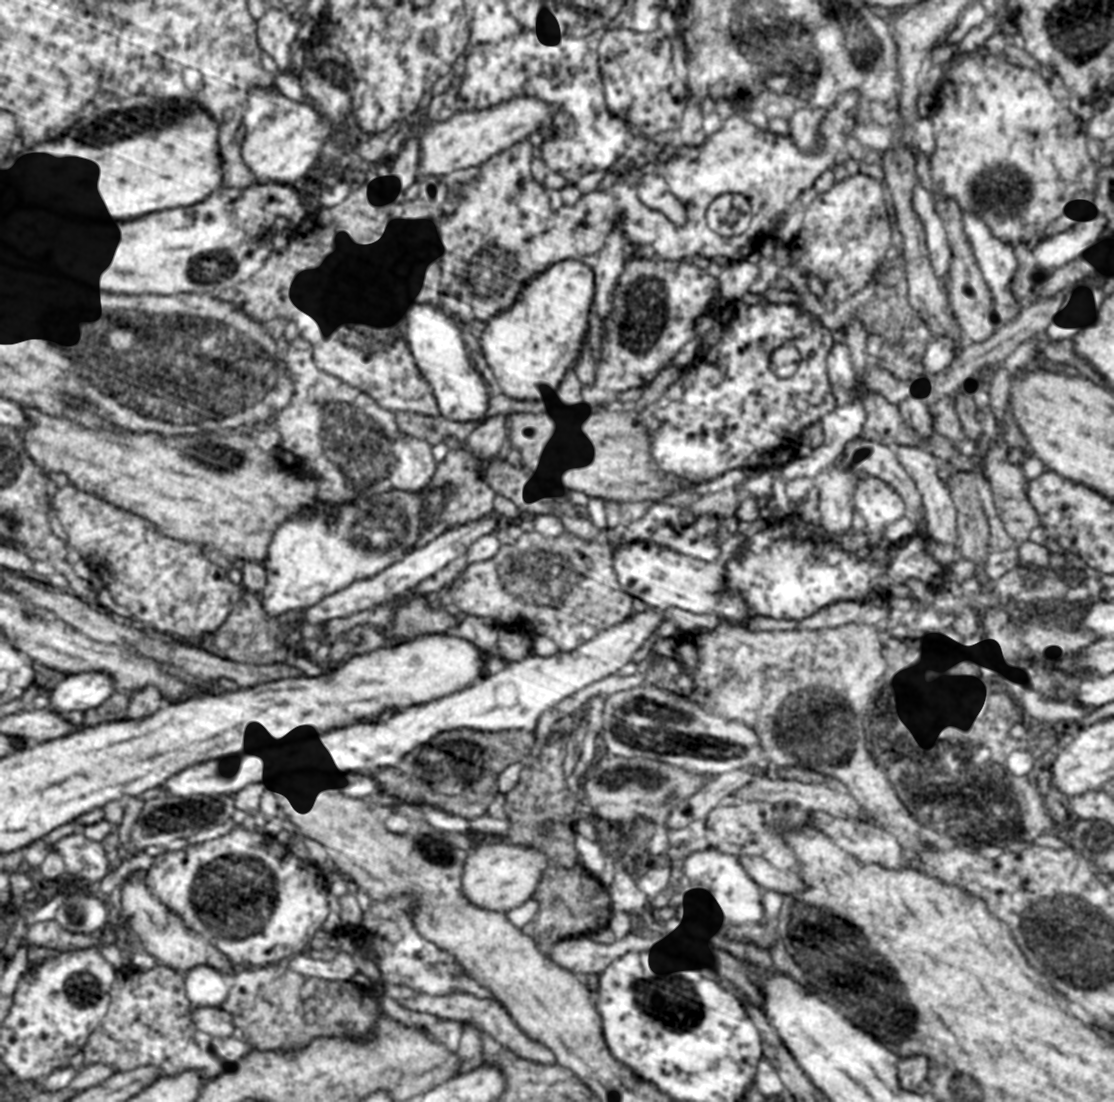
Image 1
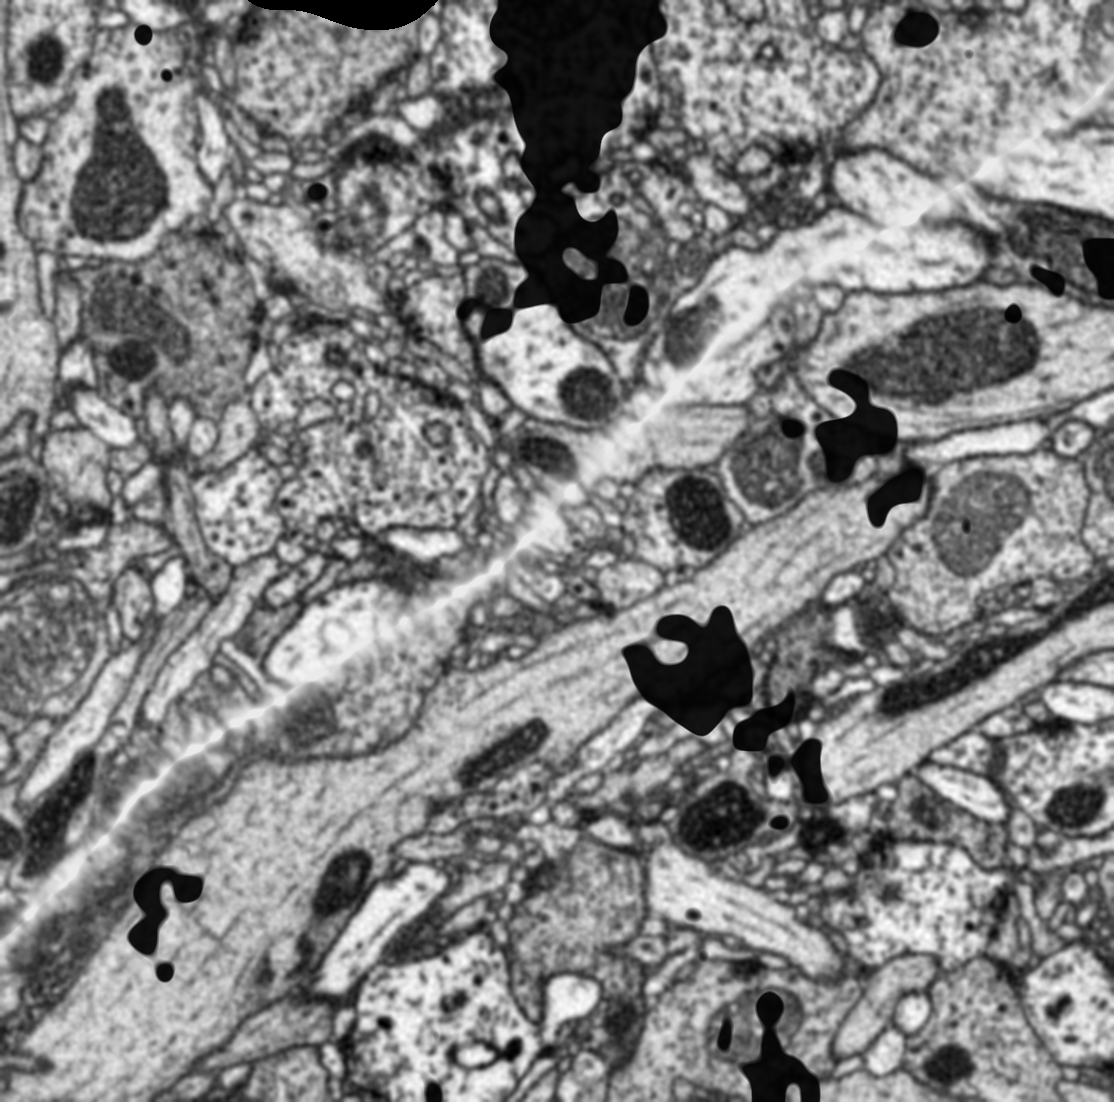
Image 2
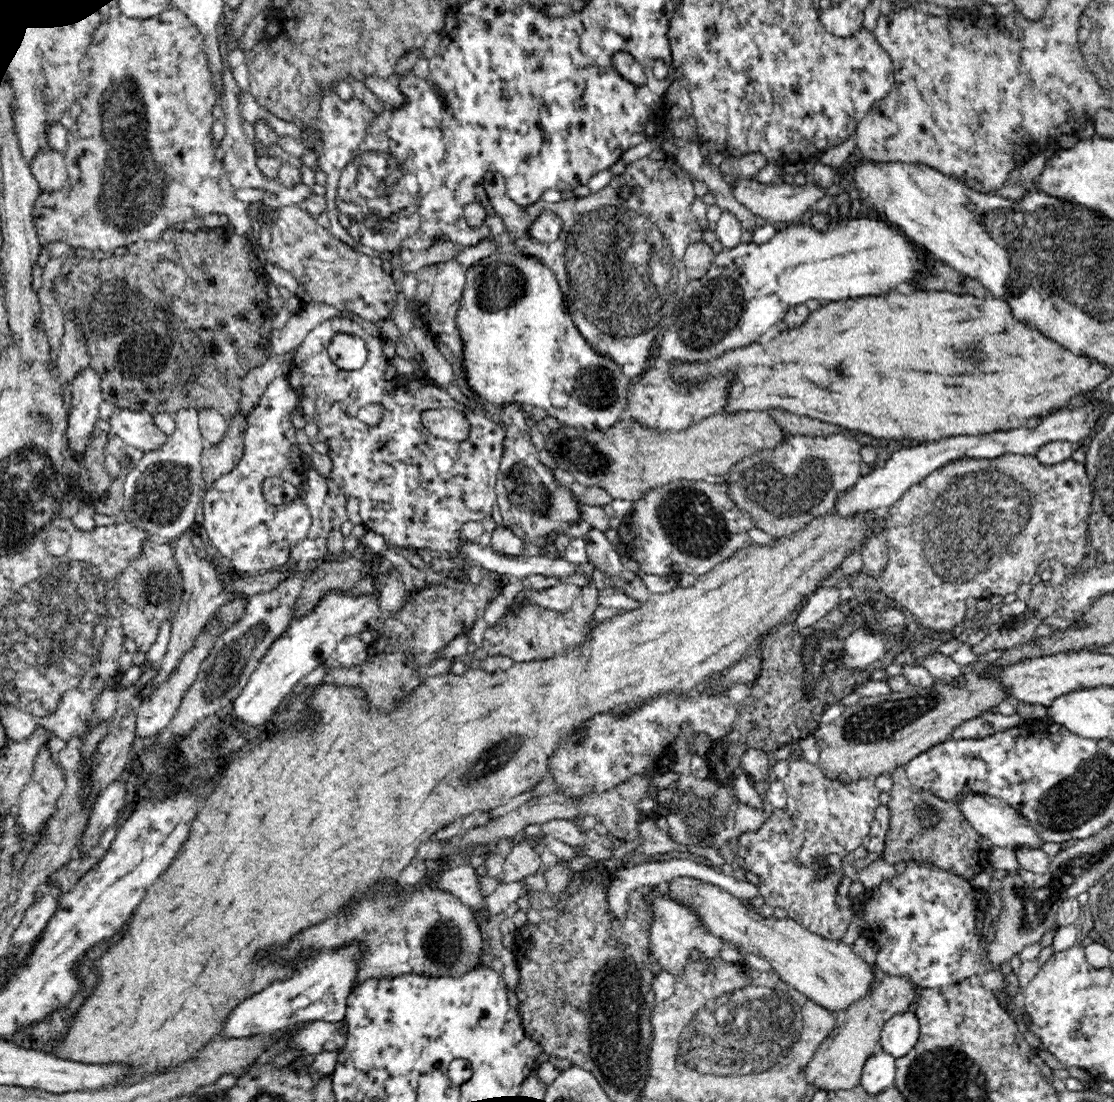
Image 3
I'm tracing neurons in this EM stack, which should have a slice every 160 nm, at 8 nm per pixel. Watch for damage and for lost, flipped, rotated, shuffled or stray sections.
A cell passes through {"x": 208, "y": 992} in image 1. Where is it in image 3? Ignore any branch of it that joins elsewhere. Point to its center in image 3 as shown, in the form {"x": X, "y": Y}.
{"x": 900, "y": 1035}

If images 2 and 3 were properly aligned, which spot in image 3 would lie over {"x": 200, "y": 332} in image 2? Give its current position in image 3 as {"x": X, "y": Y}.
{"x": 208, "y": 326}

